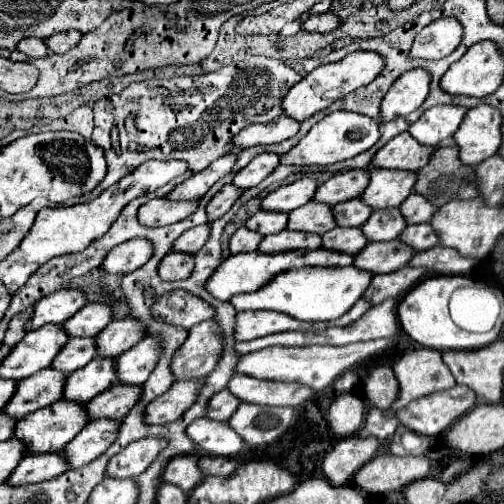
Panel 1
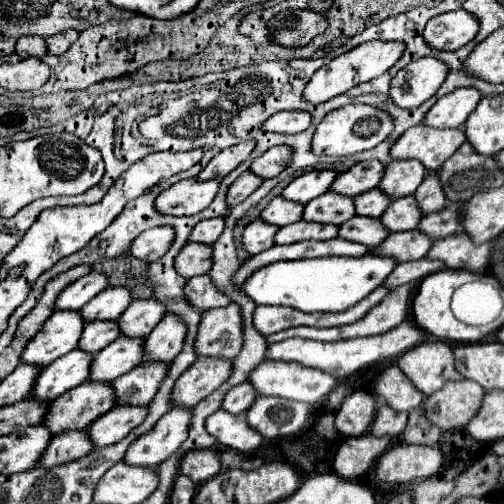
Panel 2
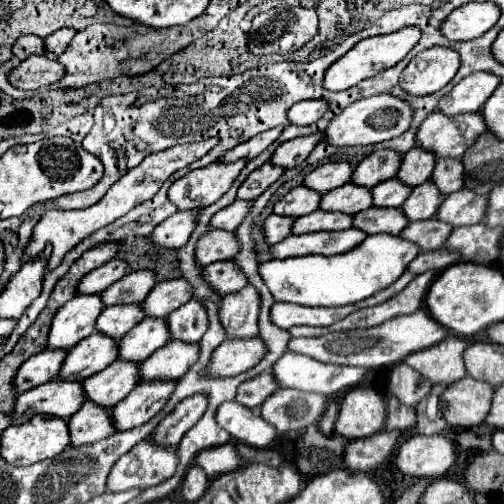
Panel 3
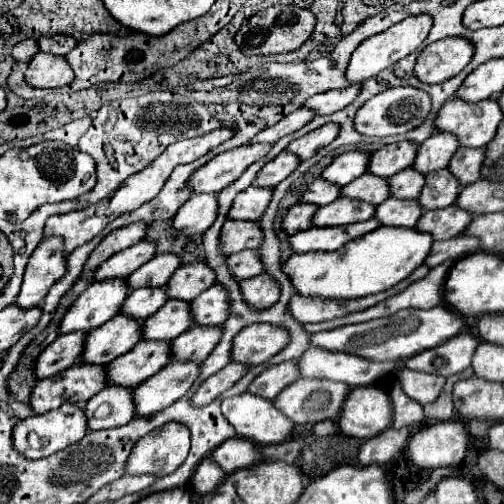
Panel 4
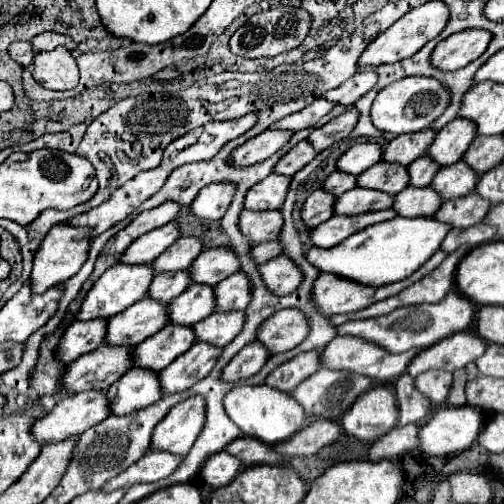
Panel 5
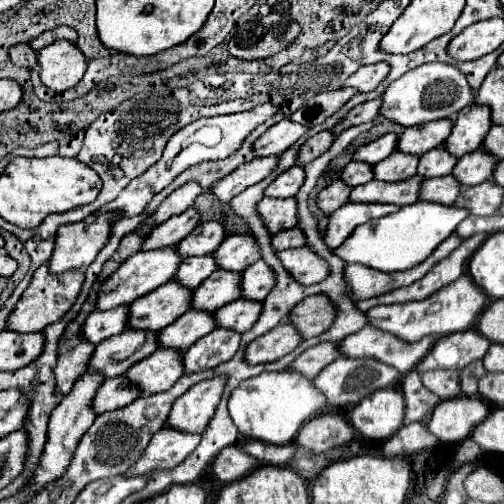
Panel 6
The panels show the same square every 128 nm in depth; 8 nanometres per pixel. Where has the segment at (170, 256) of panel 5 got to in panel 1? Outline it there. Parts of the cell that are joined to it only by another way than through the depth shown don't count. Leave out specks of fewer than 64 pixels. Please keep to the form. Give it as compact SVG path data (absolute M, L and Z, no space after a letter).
M86 304L70 320L62 324L64 332L72 336L90 336L94 338L112 318L112 310L106 304Z

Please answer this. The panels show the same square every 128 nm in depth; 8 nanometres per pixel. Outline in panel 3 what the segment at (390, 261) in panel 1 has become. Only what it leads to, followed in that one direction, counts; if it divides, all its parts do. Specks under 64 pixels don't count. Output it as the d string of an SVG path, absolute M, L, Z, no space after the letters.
M430 218L430 220L420 220L420 222L408 224L400 232L400 238L408 240L412 244L418 244L422 252L428 252L428 250L442 248L442 244L448 238L450 230L452 230L450 224L442 224L434 218Z

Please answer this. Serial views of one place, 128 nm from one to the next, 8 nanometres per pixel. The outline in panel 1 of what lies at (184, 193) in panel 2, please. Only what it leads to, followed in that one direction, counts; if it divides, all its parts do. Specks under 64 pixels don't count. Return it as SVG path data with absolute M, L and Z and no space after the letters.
M154 198L154 200L146 202L144 206L140 206L138 220L146 228L166 226L166 224L184 220L186 216L190 216L196 210L196 206L198 206L198 202L190 204L190 202L168 202L164 198Z

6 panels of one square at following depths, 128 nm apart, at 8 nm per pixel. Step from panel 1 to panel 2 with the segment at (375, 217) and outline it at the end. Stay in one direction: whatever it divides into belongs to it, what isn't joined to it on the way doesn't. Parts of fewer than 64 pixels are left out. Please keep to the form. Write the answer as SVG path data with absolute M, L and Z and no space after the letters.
M414 196L392 200L392 204L384 210L384 216L380 216L380 222L388 226L388 232L404 232L414 230L420 222L422 214L416 206Z

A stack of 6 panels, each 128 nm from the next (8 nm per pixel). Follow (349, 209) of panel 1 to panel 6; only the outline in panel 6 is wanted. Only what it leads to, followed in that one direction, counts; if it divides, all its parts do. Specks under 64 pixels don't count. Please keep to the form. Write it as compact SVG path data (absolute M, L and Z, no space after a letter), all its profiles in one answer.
M444 148L430 150L420 156L418 162L418 176L420 178L436 178L436 176L448 176L454 168L458 158L448 154Z

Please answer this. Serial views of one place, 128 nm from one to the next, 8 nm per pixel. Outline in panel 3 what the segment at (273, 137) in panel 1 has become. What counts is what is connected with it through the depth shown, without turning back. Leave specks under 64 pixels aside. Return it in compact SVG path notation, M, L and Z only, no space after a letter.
M308 100L308 102L298 102L288 110L288 122L296 126L310 126L322 118L326 112L326 102L322 100Z

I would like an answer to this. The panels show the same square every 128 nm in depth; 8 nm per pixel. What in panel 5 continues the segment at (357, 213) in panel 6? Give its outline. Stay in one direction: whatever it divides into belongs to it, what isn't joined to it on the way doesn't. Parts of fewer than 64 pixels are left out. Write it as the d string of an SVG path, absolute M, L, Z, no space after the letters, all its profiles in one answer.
M394 210L366 212L366 214L358 214L358 216L332 216L330 220L318 224L310 232L310 242L318 248L334 248L340 242L344 242L348 236L352 236L372 224L392 220L394 216L396 216Z

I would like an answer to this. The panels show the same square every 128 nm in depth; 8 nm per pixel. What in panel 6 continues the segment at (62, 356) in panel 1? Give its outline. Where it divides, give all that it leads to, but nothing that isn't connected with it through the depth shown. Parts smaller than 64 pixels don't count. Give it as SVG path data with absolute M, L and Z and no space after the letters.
M192 256L192 258L184 258L180 262L180 268L176 270L176 276L172 280L178 282L180 286L184 286L184 288L194 290L214 270L216 270L216 262L214 262L212 256Z

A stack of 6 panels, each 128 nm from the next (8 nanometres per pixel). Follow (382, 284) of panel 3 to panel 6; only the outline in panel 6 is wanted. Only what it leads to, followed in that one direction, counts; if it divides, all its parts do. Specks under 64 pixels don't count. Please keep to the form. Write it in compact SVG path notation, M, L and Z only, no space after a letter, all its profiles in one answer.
M414 202L410 206L402 206L396 214L362 224L352 236L348 236L348 240L340 248L334 250L334 254L338 254L338 258L346 264L364 264L388 274L404 272L424 262L466 216L468 210L462 208L442 206L434 202Z

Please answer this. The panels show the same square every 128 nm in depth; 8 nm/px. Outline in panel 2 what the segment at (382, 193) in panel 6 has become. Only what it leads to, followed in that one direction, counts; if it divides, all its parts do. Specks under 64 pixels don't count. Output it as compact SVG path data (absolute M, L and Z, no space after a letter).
M294 222L290 226L284 226L276 232L274 242L276 244L296 244L304 240L332 240L338 234L338 226L330 224L316 224L316 222Z

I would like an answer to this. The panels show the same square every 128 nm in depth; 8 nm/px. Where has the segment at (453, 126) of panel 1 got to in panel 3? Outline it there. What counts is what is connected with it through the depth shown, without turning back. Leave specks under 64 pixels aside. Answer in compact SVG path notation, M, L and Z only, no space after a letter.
M488 72L470 74L464 80L460 80L446 96L440 98L438 112L444 112L446 116L478 112L498 84L500 78L496 78L494 74Z

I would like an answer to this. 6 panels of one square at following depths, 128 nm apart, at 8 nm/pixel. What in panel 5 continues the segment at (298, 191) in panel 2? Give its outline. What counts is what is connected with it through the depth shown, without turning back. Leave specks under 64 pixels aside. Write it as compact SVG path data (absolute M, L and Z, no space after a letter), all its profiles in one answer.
M354 144L350 146L340 158L336 168L340 172L348 172L352 176L360 176L364 170L380 162L382 158L382 148L378 144Z

